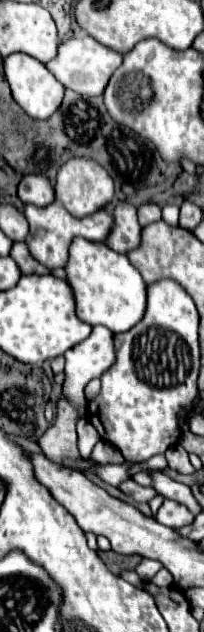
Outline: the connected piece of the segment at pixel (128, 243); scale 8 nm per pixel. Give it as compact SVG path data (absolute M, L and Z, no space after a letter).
M118 203L112 211L112 217L114 223L106 239L106 245L112 247L112 251L120 251L120 253L128 253L136 249L140 245L140 231L142 231L136 217L136 207L130 203Z

